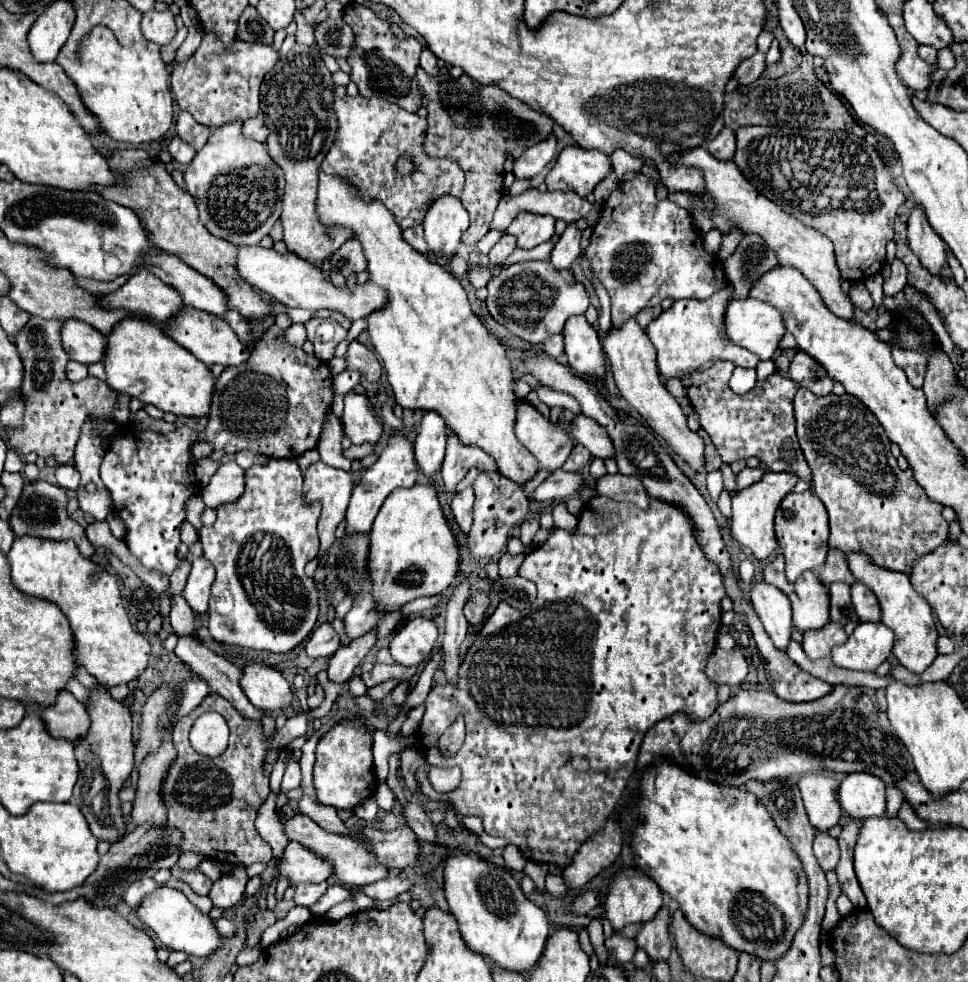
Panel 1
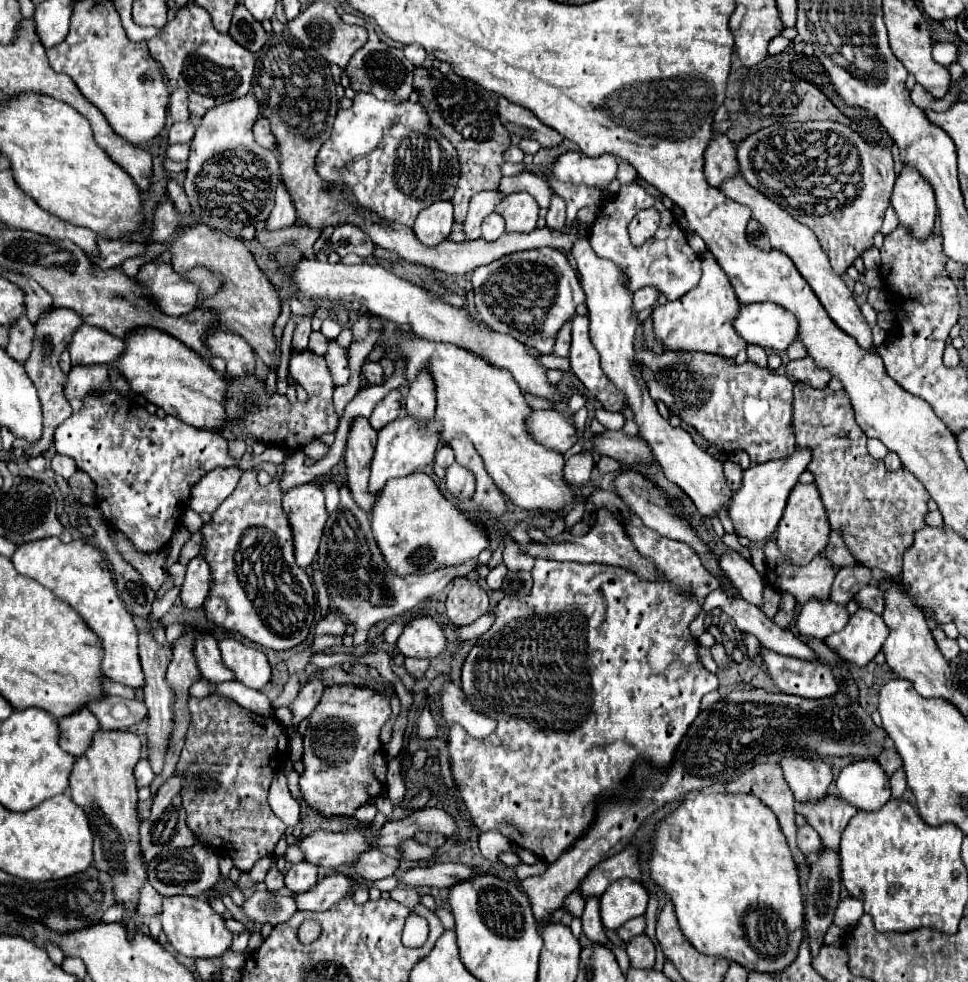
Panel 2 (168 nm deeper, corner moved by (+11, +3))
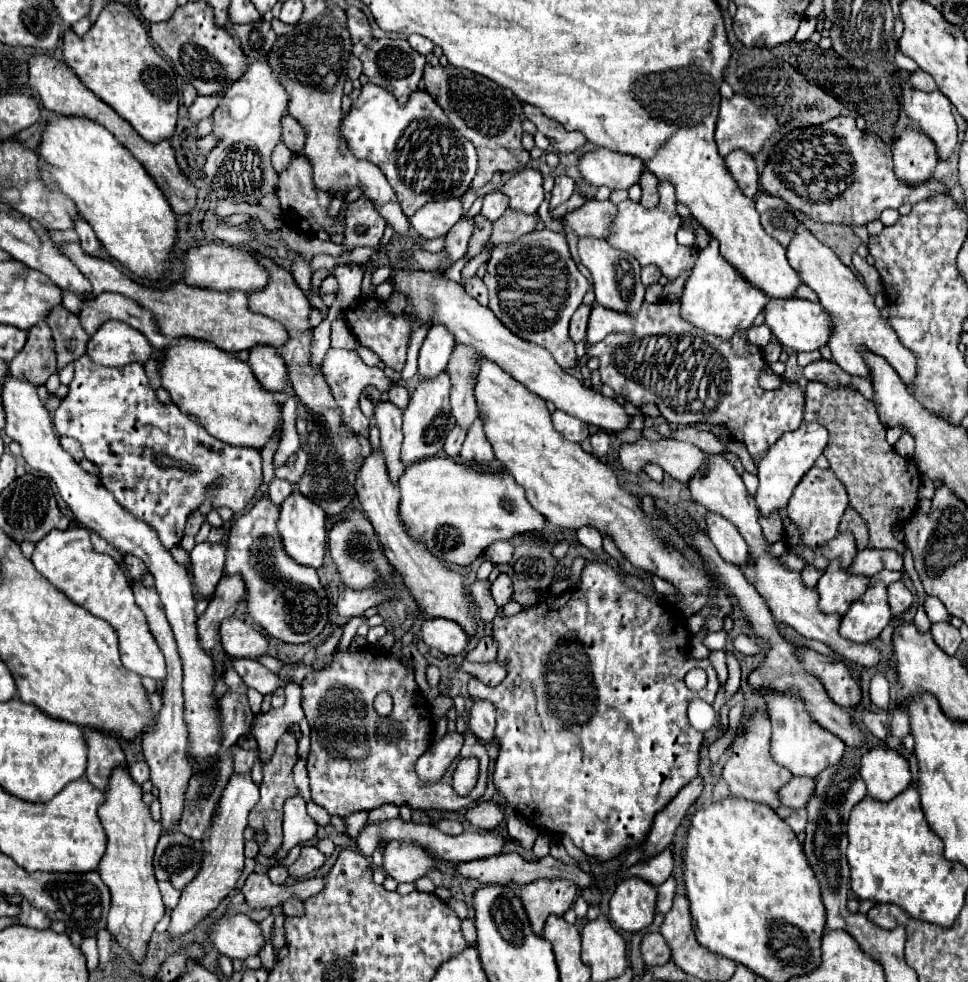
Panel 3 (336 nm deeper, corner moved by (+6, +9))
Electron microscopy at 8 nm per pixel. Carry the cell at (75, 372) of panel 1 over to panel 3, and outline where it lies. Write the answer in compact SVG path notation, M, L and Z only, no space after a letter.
M56 306L46 322L50 324L56 340L56 354L58 354L58 368L66 366L68 362L78 360L84 354L88 344L88 334L80 328L78 316L70 314L64 306Z

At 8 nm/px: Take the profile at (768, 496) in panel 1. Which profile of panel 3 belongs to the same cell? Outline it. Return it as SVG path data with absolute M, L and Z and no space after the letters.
M802 422L802 426L798 430L784 434L764 454L764 458L758 464L760 486L758 486L758 492L756 492L756 504L760 508L760 514L768 516L768 514L772 514L776 510L782 510L788 504L788 500L790 500L796 484L814 466L816 458L822 456L826 444L828 444L828 430L824 426L820 426L816 422Z

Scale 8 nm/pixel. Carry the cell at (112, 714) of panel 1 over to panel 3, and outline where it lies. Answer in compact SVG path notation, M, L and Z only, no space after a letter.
M116 768L110 776L106 802L100 806L98 816L108 836L106 852L100 860L98 874L110 890L112 908L108 914L108 932L112 938L132 954L134 962L142 962L152 938L154 926L164 916L164 902L154 878L152 856L156 842L162 834L160 822L150 818L150 808L142 802L142 790L132 780L128 770Z

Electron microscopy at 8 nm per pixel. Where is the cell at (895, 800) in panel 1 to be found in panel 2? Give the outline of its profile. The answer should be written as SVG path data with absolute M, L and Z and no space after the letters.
M885 750L881 756L879 756L879 764L881 764L881 768L883 768L883 772L887 774L887 778L891 778L893 774L895 774L895 770L897 768L901 768L901 758L899 758L899 754L895 752L895 750Z

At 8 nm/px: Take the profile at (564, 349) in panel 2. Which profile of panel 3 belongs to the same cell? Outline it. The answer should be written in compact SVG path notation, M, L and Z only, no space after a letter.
M580 304L580 308L574 312L570 320L570 336L574 342L584 342L586 340L586 330L588 330L588 316L594 304Z

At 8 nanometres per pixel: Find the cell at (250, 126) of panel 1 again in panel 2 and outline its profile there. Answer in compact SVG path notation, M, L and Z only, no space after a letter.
M259 118L255 122L253 134L255 134L255 142L259 142L259 146L269 148L269 150L275 146L275 140L273 140L273 134L269 130L269 120L267 118Z

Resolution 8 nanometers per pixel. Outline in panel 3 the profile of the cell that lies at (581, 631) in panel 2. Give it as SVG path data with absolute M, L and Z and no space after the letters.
M592 562L584 568L578 590L568 590L564 594L544 592L536 606L524 608L520 614L510 618L498 616L494 620L494 638L500 644L496 660L508 668L508 676L504 678L504 682L500 682L494 688L484 686L478 678L470 678L470 698L488 700L496 706L496 720L498 720L496 738L500 740L500 756L496 760L492 778L498 792L504 798L508 798L514 810L518 810L518 814L522 814L534 826L546 830L552 838L570 836L576 848L580 848L586 856L596 858L600 862L614 860L628 848L640 846L640 840L644 840L644 836L648 836L648 828L652 828L652 816L656 816L656 812L664 808L664 804L668 804L668 800L672 800L672 796L676 796L676 792L698 774L698 758L700 758L700 746L702 746L704 734L694 730L688 722L686 708L694 692L686 688L684 676L692 668L704 668L704 672L708 674L708 684L700 692L696 692L696 696L704 698L704 701L710 705L714 703L716 692L720 688L716 670L708 660L688 658L690 638L688 638L686 620L678 612L672 612L666 606L658 604L654 598L646 598L644 594L628 588L624 584L624 578L626 578L624 572L614 570L600 562Z

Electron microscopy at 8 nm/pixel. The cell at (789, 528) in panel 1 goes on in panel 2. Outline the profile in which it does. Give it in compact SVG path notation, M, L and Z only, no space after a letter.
M797 484L789 494L783 518L779 520L779 526L777 526L775 542L779 546L779 552L785 554L793 564L807 564L817 554L821 554L821 550L827 544L829 532L831 532L831 528L827 524L825 508L817 494L815 484Z

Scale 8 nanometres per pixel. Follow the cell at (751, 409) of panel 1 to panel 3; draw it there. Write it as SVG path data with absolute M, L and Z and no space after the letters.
M680 298L674 302L660 300L656 304L644 302L640 312L632 312L632 316L624 316L624 312L612 312L612 308L596 304L588 322L586 354L600 360L602 382L608 384L618 396L626 396L634 406L654 402L658 404L660 414L672 424L724 424L728 426L732 438L746 444L752 456L764 454L782 434L792 432L802 424L804 394L796 384L784 382L784 386L776 392L766 392L758 386L758 374L764 368L764 356L758 346L748 342L748 334L736 332L732 340L720 340L700 332L700 328L692 328L692 324L680 316Z

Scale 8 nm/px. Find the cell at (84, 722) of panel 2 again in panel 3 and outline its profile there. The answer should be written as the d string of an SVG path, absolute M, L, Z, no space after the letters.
M84 728L86 744L88 744L88 770L86 778L102 792L108 790L108 778L114 768L126 766L124 752L116 740L106 732Z

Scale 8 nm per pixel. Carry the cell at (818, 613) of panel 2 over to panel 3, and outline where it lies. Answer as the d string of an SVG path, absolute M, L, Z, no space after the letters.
M832 560L832 564L828 564L828 568L824 570L822 578L816 584L820 592L820 610L828 614L830 612L846 614L852 602L860 594L864 594L868 584L870 584L868 576L852 576L848 568L840 566L840 560Z

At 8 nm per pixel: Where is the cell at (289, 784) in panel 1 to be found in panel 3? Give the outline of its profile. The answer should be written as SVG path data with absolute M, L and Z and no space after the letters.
M300 796L288 798L284 804L284 844L276 852L276 860L282 862L290 848L312 840L316 836L316 830L318 824L308 816L306 800L302 800Z

